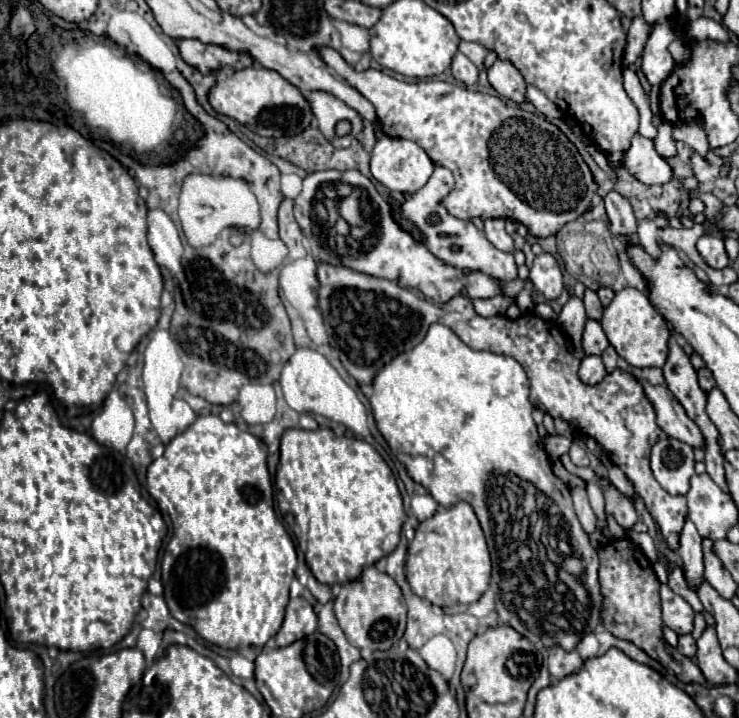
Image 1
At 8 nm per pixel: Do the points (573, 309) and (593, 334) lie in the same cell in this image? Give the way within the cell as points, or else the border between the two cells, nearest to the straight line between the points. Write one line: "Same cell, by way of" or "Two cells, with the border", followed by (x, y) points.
Two cells, with the border (585, 355), (585, 352), (581, 347), (581, 339), (586, 325), (586, 320), (588, 318)

